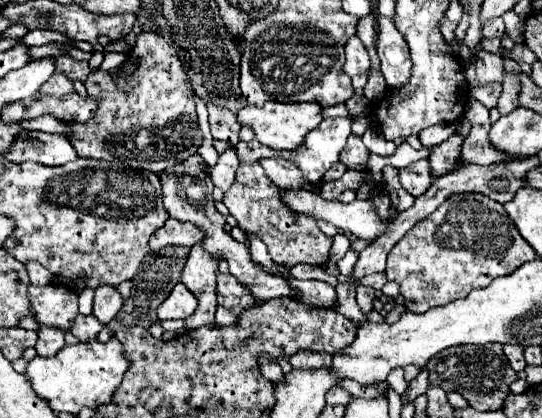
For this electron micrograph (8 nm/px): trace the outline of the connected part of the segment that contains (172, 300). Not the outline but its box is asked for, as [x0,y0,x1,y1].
[158,284,198,320]

